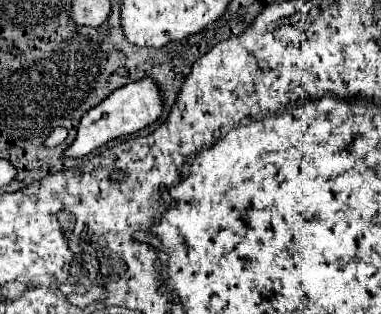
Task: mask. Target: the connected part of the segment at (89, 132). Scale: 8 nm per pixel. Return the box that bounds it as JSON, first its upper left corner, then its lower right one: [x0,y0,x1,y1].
[63,78,163,158]

